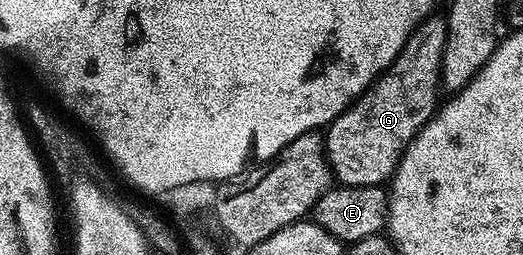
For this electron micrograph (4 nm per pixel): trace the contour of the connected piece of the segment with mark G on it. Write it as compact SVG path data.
M428 17L407 39L403 51L385 72L370 85L358 101L343 111L324 130L325 157L332 176L342 186L380 185L392 178L393 172L418 131L433 117L438 108L437 93L441 81L441 60L447 39L446 18Z

